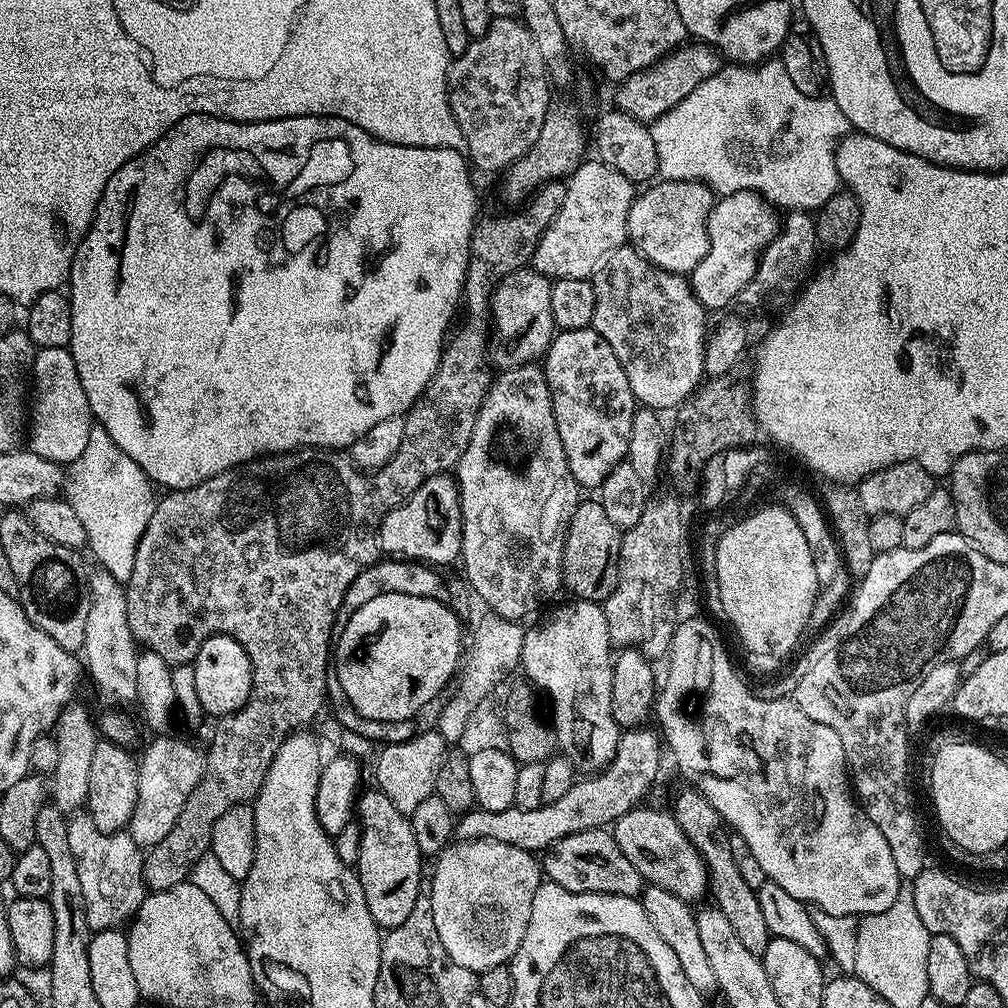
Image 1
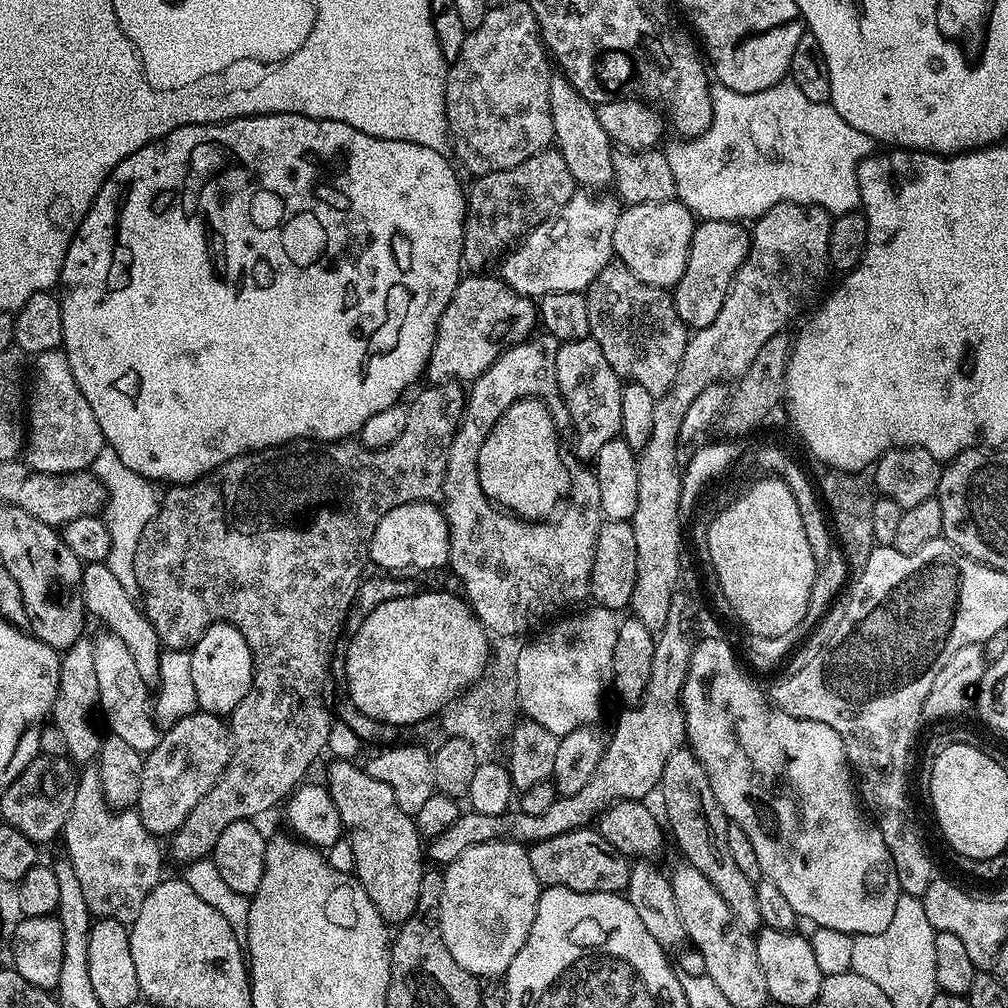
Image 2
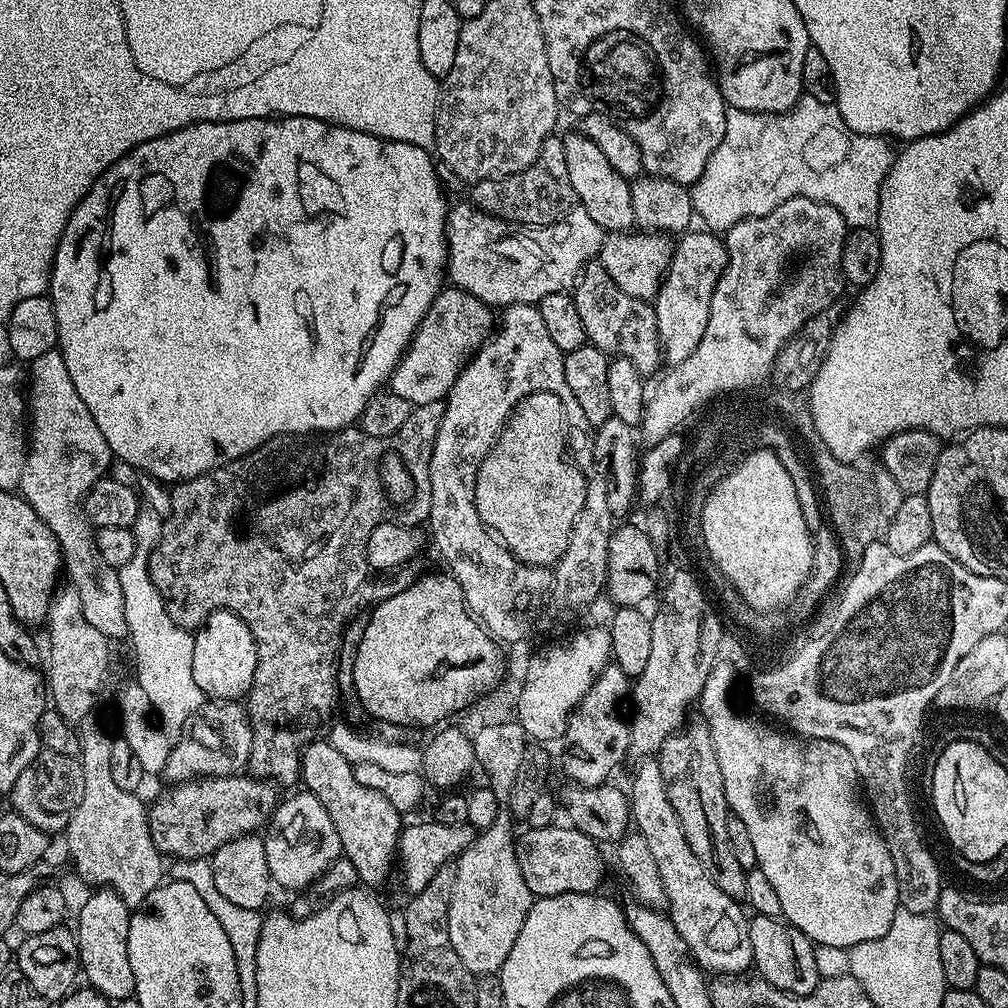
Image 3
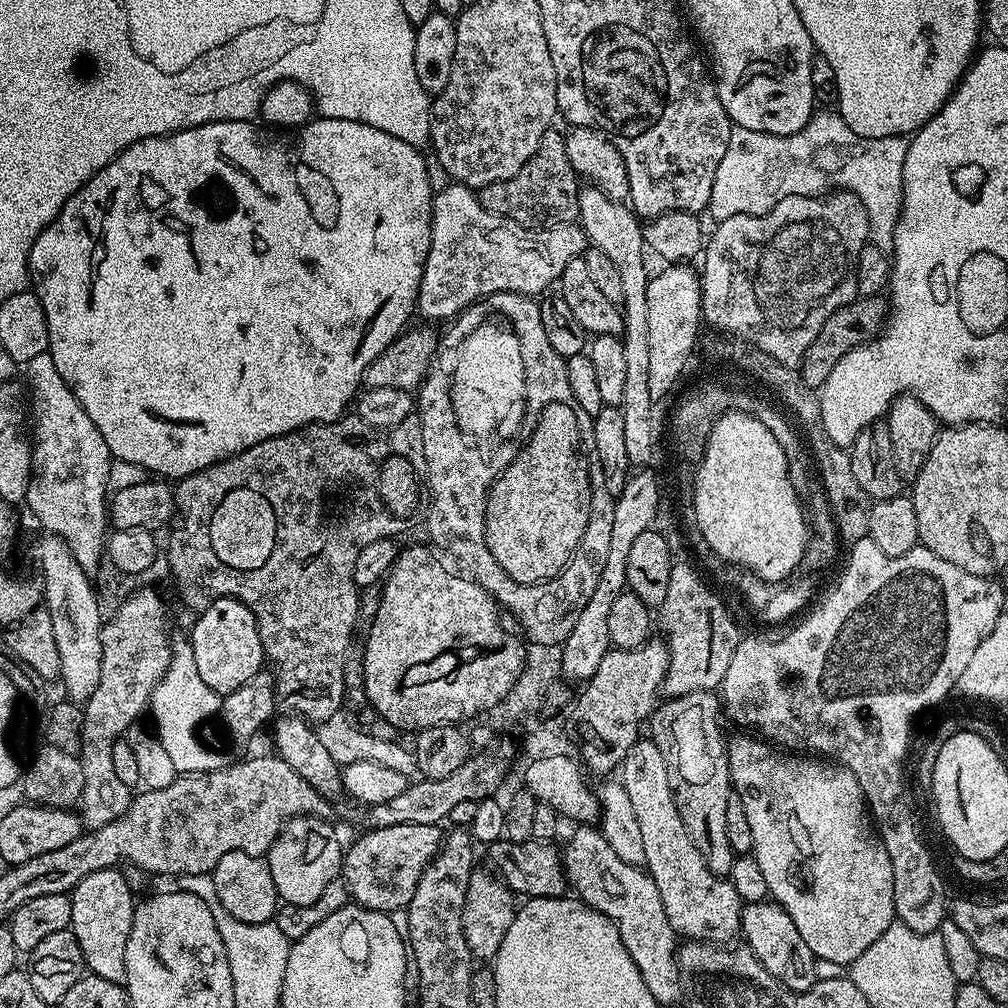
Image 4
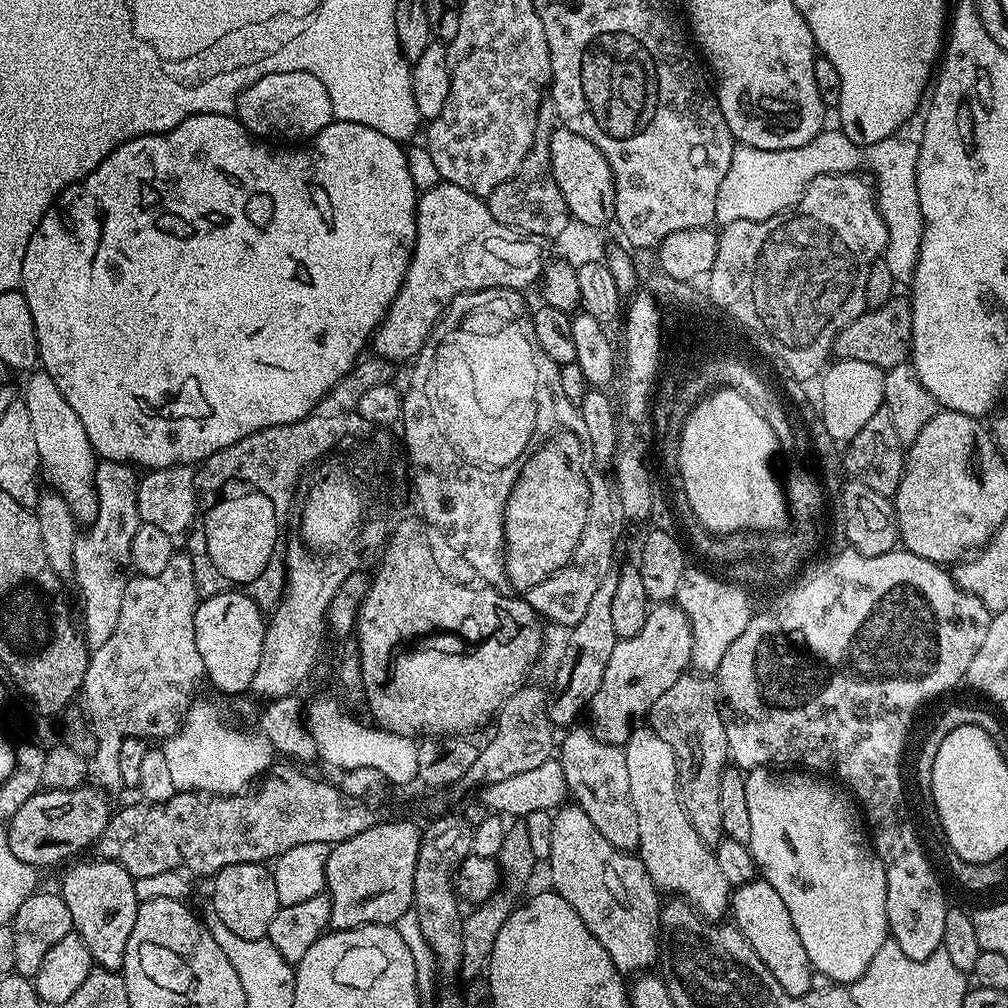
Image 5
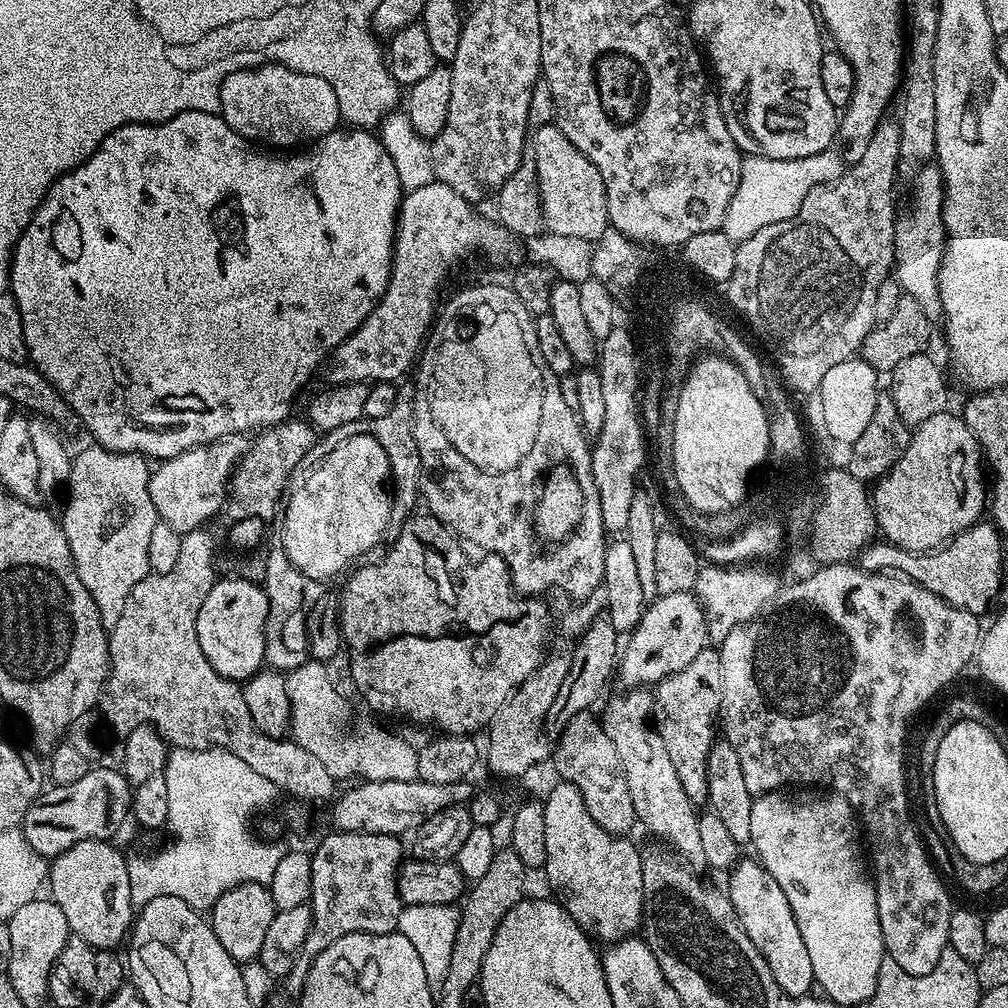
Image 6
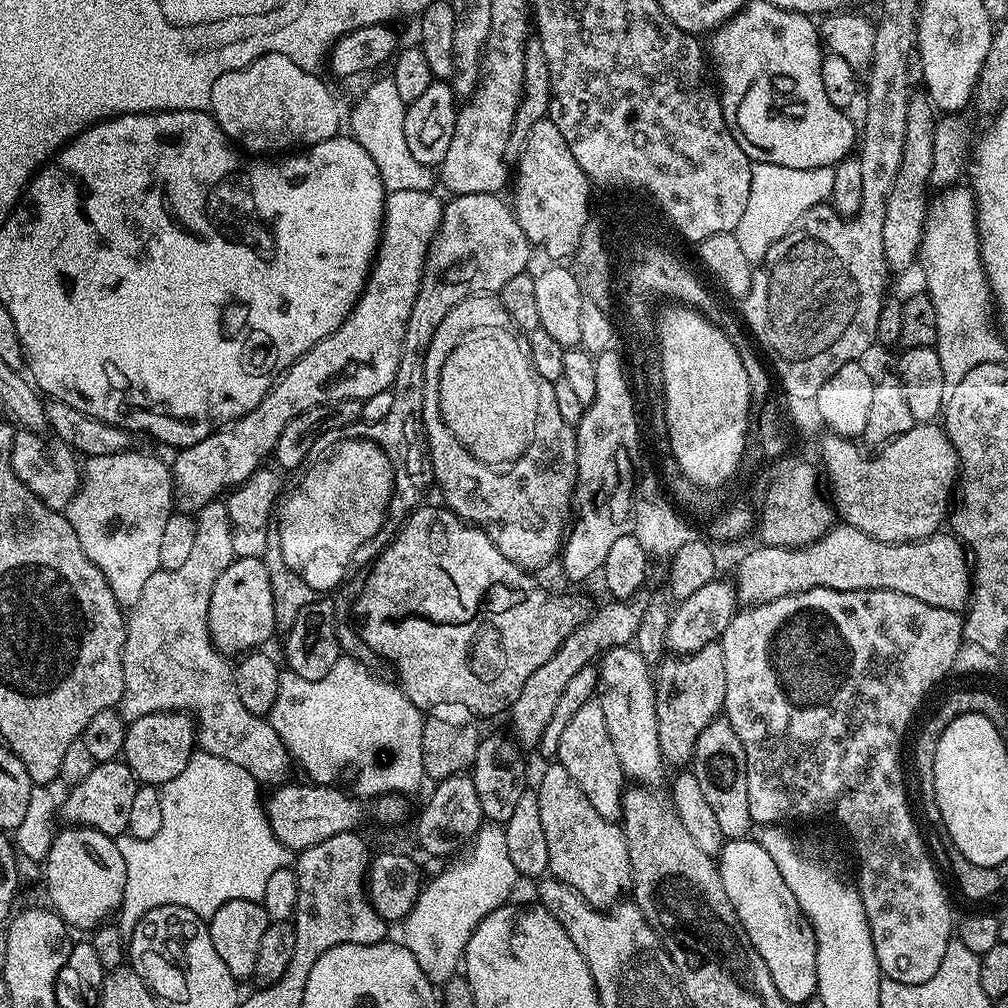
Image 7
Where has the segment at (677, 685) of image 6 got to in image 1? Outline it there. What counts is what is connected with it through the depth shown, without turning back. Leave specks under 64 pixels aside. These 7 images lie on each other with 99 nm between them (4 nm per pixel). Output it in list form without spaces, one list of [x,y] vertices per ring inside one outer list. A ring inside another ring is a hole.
[[[684,786],[670,808],[675,815],[676,824],[686,834],[686,838],[690,838],[690,842],[703,858],[704,865],[708,867],[710,896],[711,899],[716,899],[713,900],[715,907],[720,908],[722,914],[726,914],[734,934],[738,934],[738,939],[746,946],[746,950],[750,950],[750,954],[763,957],[770,939],[766,921],[760,909],[756,889],[742,879],[738,865],[734,863],[734,854],[730,854],[729,833],[724,821],[720,819],[714,806],[710,806],[708,799],[691,786]]]

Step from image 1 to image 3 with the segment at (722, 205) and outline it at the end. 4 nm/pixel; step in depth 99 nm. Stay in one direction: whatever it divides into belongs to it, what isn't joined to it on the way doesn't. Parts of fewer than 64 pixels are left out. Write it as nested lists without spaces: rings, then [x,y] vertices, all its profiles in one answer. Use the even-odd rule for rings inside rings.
[[[689,230],[675,241],[668,272],[654,297],[662,360],[668,366],[686,362],[686,358],[698,350],[698,342],[702,342],[702,334],[706,334],[714,286],[718,286],[718,278],[722,278],[728,261],[728,247],[717,233],[696,231]]]

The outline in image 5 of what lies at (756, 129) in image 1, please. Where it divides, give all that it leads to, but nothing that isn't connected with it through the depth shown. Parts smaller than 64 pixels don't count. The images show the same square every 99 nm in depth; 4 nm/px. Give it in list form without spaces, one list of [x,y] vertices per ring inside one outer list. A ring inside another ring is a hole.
[[[837,134],[815,136],[806,146],[790,150],[758,150],[754,146],[737,143],[730,170],[722,178],[716,203],[717,225],[739,220],[765,220],[793,208],[804,197],[804,192],[819,176],[835,172],[859,173],[865,164],[874,177],[876,204],[888,227],[888,247],[883,257],[890,274],[898,282],[911,281],[920,257],[920,243],[924,233],[922,206],[918,202],[918,154],[920,145],[915,139],[903,140],[903,135],[887,136],[882,142],[863,148],[849,136]]]

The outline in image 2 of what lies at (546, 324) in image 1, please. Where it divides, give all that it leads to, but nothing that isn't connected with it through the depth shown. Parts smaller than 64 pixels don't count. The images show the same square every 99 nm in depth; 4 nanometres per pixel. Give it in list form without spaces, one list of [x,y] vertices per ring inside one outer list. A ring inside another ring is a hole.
[[[488,274],[465,275],[454,290],[454,298],[442,310],[426,369],[433,384],[476,380],[500,355],[537,331],[537,301],[515,292],[503,278],[484,275]]]

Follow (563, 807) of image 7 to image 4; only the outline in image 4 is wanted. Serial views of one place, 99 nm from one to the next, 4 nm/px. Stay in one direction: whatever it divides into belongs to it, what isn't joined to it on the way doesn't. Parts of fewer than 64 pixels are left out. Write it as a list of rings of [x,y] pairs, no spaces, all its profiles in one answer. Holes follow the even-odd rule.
[[[576,826],[573,829],[568,845],[562,848],[568,888],[589,908],[606,914],[606,918],[614,922],[622,938],[622,946],[626,946],[630,958],[634,958],[634,966],[638,966],[638,974],[642,974],[646,990],[654,994],[657,1002],[662,1006],[679,1005],[682,993],[680,969],[676,967],[678,933],[670,926],[670,918],[666,918],[666,906],[662,906],[654,878],[644,868],[622,862],[622,858],[610,850],[610,842],[606,842],[599,827]]]

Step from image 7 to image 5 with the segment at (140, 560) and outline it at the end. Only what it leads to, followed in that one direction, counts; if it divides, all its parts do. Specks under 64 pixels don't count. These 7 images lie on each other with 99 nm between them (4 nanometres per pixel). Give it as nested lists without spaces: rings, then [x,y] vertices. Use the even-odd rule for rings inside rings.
[[[103,460],[97,465],[95,484],[99,498],[98,514],[87,527],[85,532],[88,533],[82,532],[76,537],[72,576],[83,600],[82,635],[91,651],[110,638],[121,613],[122,594],[128,581],[126,570],[131,565],[130,542],[142,522],[140,511],[137,510],[138,476],[134,472],[131,465],[116,460]]]

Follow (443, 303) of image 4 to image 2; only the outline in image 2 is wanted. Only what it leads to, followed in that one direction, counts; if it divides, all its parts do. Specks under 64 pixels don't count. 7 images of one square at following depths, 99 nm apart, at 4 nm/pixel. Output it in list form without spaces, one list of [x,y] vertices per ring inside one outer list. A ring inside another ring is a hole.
[[[577,191],[554,219],[539,224],[533,232],[527,232],[503,257],[499,275],[515,292],[533,298],[587,290],[594,278],[598,278],[604,267],[614,260],[614,222],[622,208],[611,195],[604,195],[608,194]]]

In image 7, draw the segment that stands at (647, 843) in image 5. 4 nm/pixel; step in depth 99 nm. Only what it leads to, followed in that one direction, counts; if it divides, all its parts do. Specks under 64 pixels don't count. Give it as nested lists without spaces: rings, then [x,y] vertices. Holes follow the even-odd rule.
[[[625,646],[603,653],[598,660],[598,671],[598,699],[606,717],[606,734],[614,742],[625,777],[644,786],[656,786],[664,776],[666,761],[658,746],[656,685],[650,665],[636,646]]]

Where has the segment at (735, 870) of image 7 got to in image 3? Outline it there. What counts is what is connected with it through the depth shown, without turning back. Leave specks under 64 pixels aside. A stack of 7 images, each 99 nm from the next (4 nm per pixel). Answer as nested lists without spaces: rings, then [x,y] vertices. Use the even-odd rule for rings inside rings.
[[[753,915],[749,919],[748,929],[752,963],[755,971],[760,971],[757,972],[759,979],[795,996],[810,994],[820,985],[818,966],[814,962],[814,945],[806,938],[806,934],[802,934],[802,930],[798,930],[780,916],[758,915]]]

